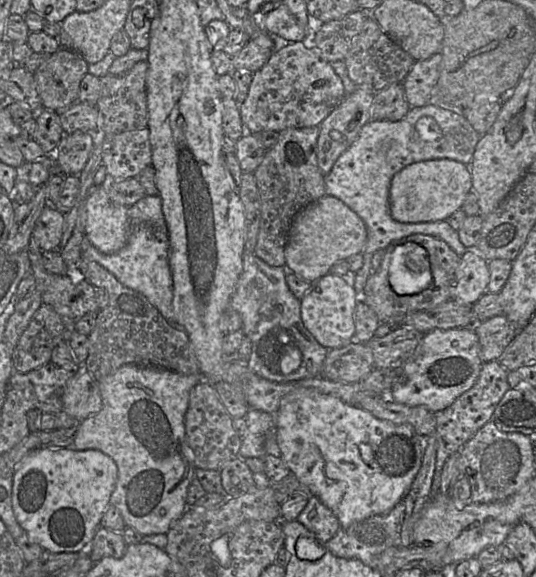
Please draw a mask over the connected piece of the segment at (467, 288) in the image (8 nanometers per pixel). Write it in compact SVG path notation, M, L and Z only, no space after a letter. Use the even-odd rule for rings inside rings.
M467 250L461 257L452 286L452 299L474 305L487 291L490 281L488 262L475 250Z

